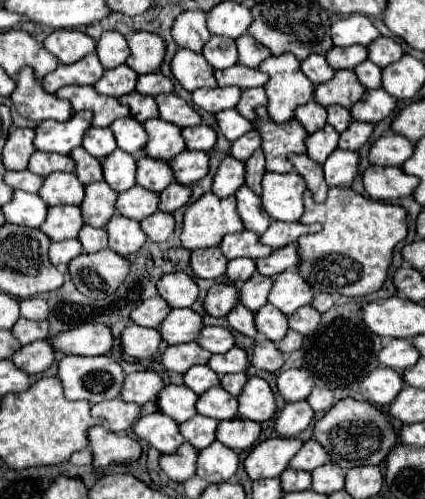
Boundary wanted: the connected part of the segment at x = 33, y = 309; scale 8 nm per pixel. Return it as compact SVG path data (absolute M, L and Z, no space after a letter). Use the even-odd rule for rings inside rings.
M32 297L32 299L24 299L20 301L20 313L24 319L32 319L32 321L42 321L48 317L48 303L40 297Z

